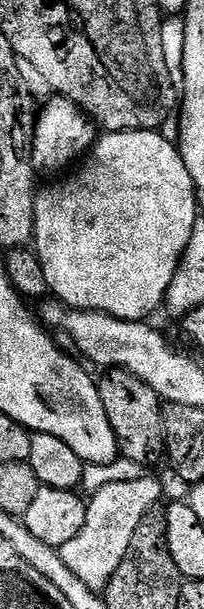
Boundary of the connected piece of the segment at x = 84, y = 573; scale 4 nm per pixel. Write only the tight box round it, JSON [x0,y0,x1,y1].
[61,474,162,593]

